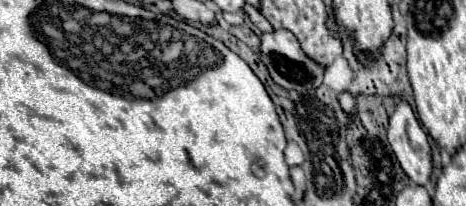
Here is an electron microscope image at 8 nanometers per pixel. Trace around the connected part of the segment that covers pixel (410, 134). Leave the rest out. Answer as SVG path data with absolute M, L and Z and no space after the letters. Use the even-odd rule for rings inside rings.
M402 99L390 115L388 143L402 169L416 185L428 185L432 173L432 153L428 135L416 119L412 107Z

